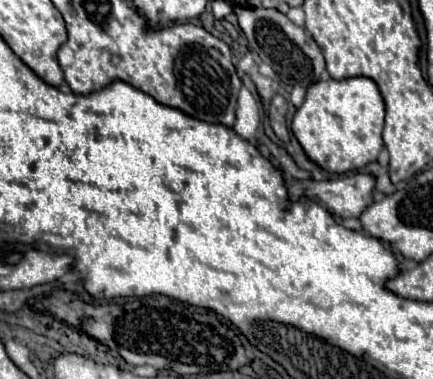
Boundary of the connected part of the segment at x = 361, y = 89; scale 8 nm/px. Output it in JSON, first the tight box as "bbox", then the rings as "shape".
{"bbox":[291,77,385,173],"shape":[[[347,77],[339,81],[315,81],[291,121],[291,131],[307,157],[319,167],[333,173],[347,173],[377,161],[383,149],[383,121],[385,103],[377,83],[369,77]]]}

